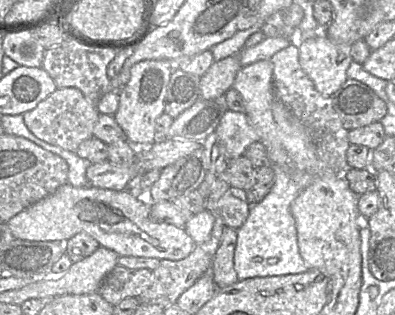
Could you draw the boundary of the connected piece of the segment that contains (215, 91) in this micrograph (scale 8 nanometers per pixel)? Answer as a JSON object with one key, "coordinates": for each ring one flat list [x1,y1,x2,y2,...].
{"coordinates":[[239,54,214,61,200,78,199,97,214,99,225,94,233,86,240,68]]}

